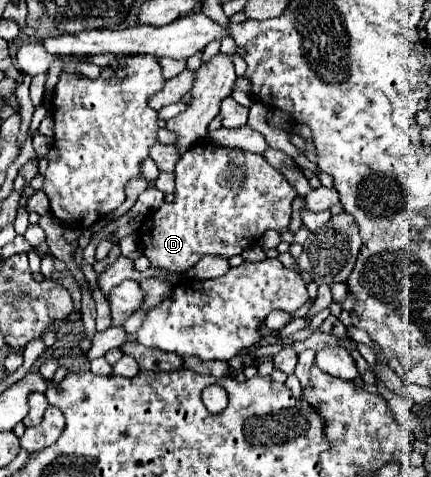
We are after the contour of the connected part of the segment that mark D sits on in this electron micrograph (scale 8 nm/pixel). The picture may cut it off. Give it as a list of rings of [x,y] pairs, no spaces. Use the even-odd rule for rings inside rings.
[[[205,141],[191,147],[185,155],[181,155],[181,159],[177,161],[175,175],[175,201],[163,203],[159,209],[147,213],[141,225],[143,255],[151,261],[151,267],[155,269],[185,273],[205,255],[231,259],[233,255],[239,255],[243,249],[259,241],[267,229],[285,233],[289,227],[291,203],[297,197],[297,191],[287,183],[287,179],[277,169],[273,169],[265,161],[263,155],[249,153],[243,149],[219,147],[211,141]]]

